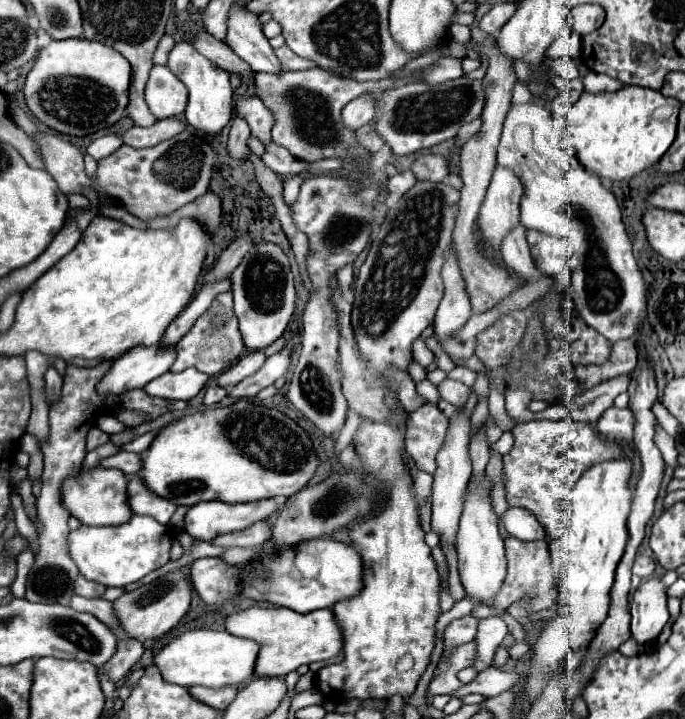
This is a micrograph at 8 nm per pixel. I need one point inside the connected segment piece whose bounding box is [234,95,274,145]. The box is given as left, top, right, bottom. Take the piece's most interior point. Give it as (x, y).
(260, 120)

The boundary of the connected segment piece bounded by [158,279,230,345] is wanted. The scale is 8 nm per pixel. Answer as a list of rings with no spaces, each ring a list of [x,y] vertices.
[[[228,279],[202,287],[202,291],[196,295],[196,299],[170,323],[170,327],[164,331],[158,345],[176,345],[188,333],[188,329],[194,325],[194,321],[210,307],[212,299],[218,293],[224,293],[224,291],[230,291],[230,281]]]

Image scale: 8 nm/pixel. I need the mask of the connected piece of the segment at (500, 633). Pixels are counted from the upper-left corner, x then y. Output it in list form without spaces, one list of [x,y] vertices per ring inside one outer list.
[[[502,617],[480,619],[478,635],[476,635],[476,643],[478,643],[478,657],[474,661],[476,671],[484,671],[486,667],[492,665],[496,647],[502,643],[504,637],[506,637],[506,623],[502,621]]]

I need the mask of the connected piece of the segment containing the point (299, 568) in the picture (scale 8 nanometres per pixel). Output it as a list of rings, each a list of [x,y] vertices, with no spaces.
[[[314,539],[300,543],[298,547],[284,549],[280,557],[270,561],[254,561],[248,569],[226,565],[222,559],[196,559],[190,565],[190,579],[208,605],[220,605],[226,599],[242,593],[256,601],[268,601],[278,607],[288,607],[298,613],[310,613],[316,609],[332,607],[338,601],[358,595],[364,587],[364,567],[360,553],[346,543],[326,539]]]

